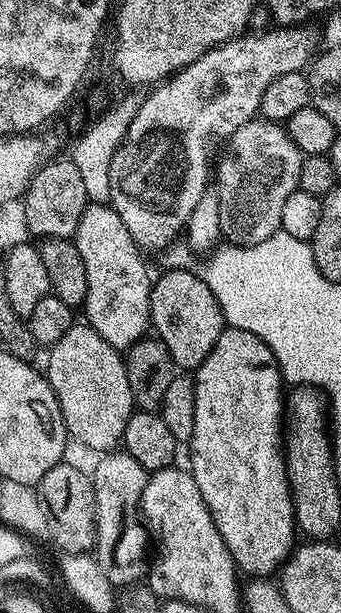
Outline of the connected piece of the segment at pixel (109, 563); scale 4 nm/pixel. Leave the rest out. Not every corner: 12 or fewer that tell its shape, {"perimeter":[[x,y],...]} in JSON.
{"perimeter":[[125,451],[95,461],[94,549],[115,587],[148,569],[148,471]]}

